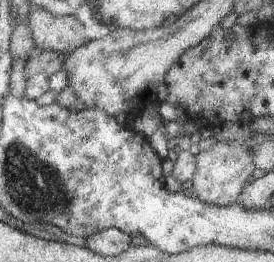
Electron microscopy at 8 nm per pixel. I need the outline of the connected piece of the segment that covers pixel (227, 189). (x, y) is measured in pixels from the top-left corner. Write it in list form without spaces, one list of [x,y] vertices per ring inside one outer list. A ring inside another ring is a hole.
[[[219,141],[212,145],[210,149],[199,152],[196,155],[197,172],[193,177],[192,191],[194,196],[202,201],[219,206],[229,206],[235,204],[239,194],[242,194],[243,184],[253,172],[252,152],[246,142],[238,144],[236,142]]]

